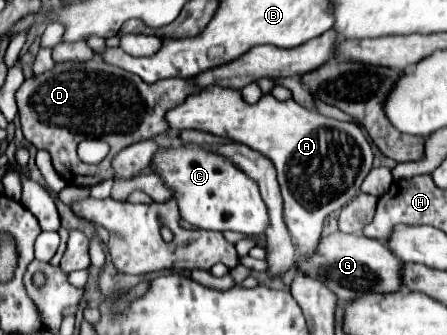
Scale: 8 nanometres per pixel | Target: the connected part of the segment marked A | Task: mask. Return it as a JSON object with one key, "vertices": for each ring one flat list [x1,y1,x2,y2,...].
{"vertices":[[206,87,200,93,188,95,186,101,180,103,180,107,172,107,166,113,166,123,170,129,178,129,178,131,198,129,198,131,206,131,212,135,228,137,228,139,244,143,244,145,260,151,268,159,272,159,272,163,276,165,276,171,278,171,278,183,280,183,282,197,284,197,284,221,288,225,288,231,290,231,294,243,298,245,298,255,312,255,316,251,318,239,322,235,324,219,330,213,342,209,348,201,352,201,358,195,360,185,362,185,364,177,368,175,368,171,372,169,372,159,374,159,368,139,364,137,360,127,354,123,324,117,318,111,310,111,310,109,298,105,294,99,278,101,272,95,262,95,258,103,250,105,242,99,240,91,230,91,228,87,224,87,224,89,222,87]]}

